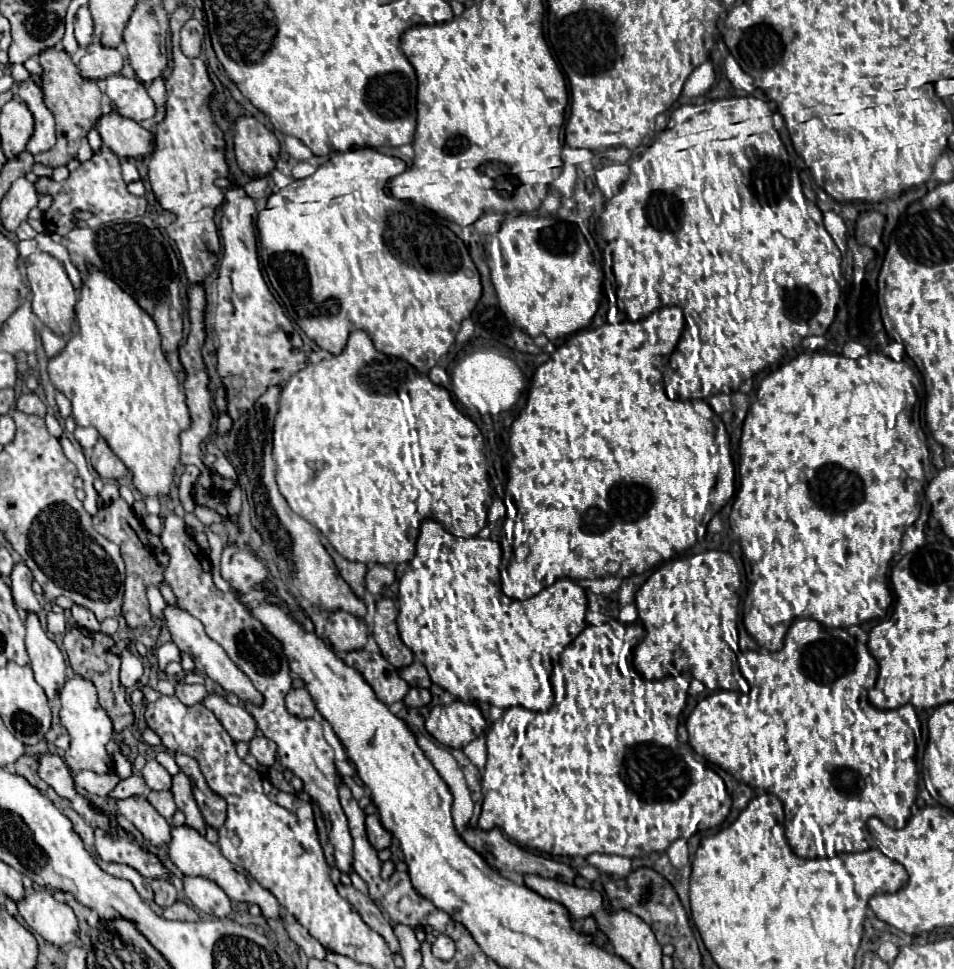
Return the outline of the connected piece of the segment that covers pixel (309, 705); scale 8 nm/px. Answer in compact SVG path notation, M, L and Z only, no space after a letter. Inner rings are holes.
M298 688L286 694L286 710L298 718L312 718L316 714L316 704L304 688Z

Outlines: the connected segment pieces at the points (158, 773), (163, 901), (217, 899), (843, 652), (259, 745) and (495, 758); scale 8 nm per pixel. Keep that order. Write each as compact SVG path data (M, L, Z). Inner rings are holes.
M156 760L146 762L146 766L142 768L142 776L150 790L170 790L172 778Z
M164 878L152 880L152 890L154 890L154 900L158 906L166 908L176 902L176 888L168 880L164 880Z
M186 876L184 890L186 896L192 900L192 904L206 914L212 914L216 918L226 918L232 912L230 898L224 894L224 890L218 884L214 884L208 878Z
M741 579L740 584L732 584L732 588L728 588L728 596L720 606L720 628L724 642L730 646L736 658L740 657L738 664L743 678L733 673L733 664L730 676L720 674L720 688L716 688L720 691L711 690L714 692L708 698L700 700L686 720L690 736L688 742L709 763L720 766L736 780L746 782L752 788L762 788L782 800L786 812L786 838L790 848L800 858L838 858L842 862L838 862L836 870L842 870L844 860L852 860L848 858L848 854L862 852L862 848L871 848L868 832L864 832L866 842L854 840L850 836L850 830L856 828L856 824L850 826L850 820L860 820L860 824L864 824L864 830L870 816L880 818L892 828L906 826L910 818L912 796L916 800L918 793L916 742L918 738L919 746L927 744L928 714L925 710L924 713L917 711L910 704L897 709L876 710L868 702L866 690L870 690L878 678L878 662L868 652L868 646L856 642L856 638L852 638L844 628L824 628L816 620L798 618L788 628L786 642L780 652L741 652L737 633L740 602L737 592L740 586Z
M256 736L250 742L250 754L258 760L258 764L272 766L276 760L276 744L264 736Z
M586 626L584 632L578 634L570 646L566 646L560 660L554 664L551 682L555 704L550 710L532 712L532 710L526 710L522 706L508 708L508 710L504 710L504 716L498 722L494 722L490 732L486 734L487 762L486 770L484 770L481 779L483 801L478 827L482 830L500 828L500 830L506 832L508 838L516 840L524 848L530 848L531 851L536 850L540 855L568 856L572 860L586 860L584 856L590 856L592 852L618 854L618 856L626 856L626 858L634 858L638 854L650 854L650 852L664 854L666 848L676 838L689 839L699 830L722 825L730 813L732 796L729 792L726 792L722 778L714 770L710 770L706 763L696 760L692 750L684 748L682 744L676 744L676 748L660 748L656 744L656 724L652 724L652 712L648 712L648 698L644 698L644 692L636 694L636 692L630 692L630 690L624 688L624 678L618 672L618 666L614 664L610 648L608 648L610 640L604 634L600 634L596 628L600 627Z

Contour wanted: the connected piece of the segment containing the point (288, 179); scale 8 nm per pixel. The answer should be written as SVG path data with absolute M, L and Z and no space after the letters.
M275 166L274 170L271 172L271 176L274 182L274 192L272 192L272 194L276 194L278 190L282 190L282 188L286 188L286 186L290 186L290 184L294 182L292 170L290 170L290 174L284 174L284 172L280 172Z

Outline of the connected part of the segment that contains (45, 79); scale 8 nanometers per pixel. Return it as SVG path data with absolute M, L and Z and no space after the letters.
M50 48L48 52L42 52L38 56L44 74L42 74L42 90L44 90L44 104L52 110L54 120L56 120L56 146L40 156L36 156L34 160L38 164L56 168L56 166L66 166L78 152L80 148L80 140L88 136L88 132L92 128L96 128L98 118L102 116L102 108L100 108L100 100L102 100L102 92L96 86L96 82L92 80L84 80L78 72L78 68L74 66L74 62L70 60L70 56L64 50L56 50Z

